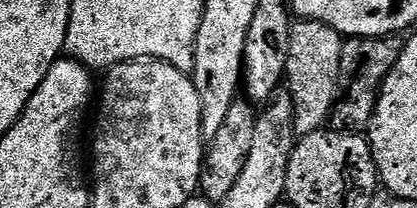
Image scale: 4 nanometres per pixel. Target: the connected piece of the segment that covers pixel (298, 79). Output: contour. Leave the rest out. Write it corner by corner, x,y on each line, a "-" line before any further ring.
312,19
292,22
287,70
285,72
285,91
293,101
295,134
302,137
328,126
331,110
340,94
339,70
341,69
341,49
345,39
327,23

